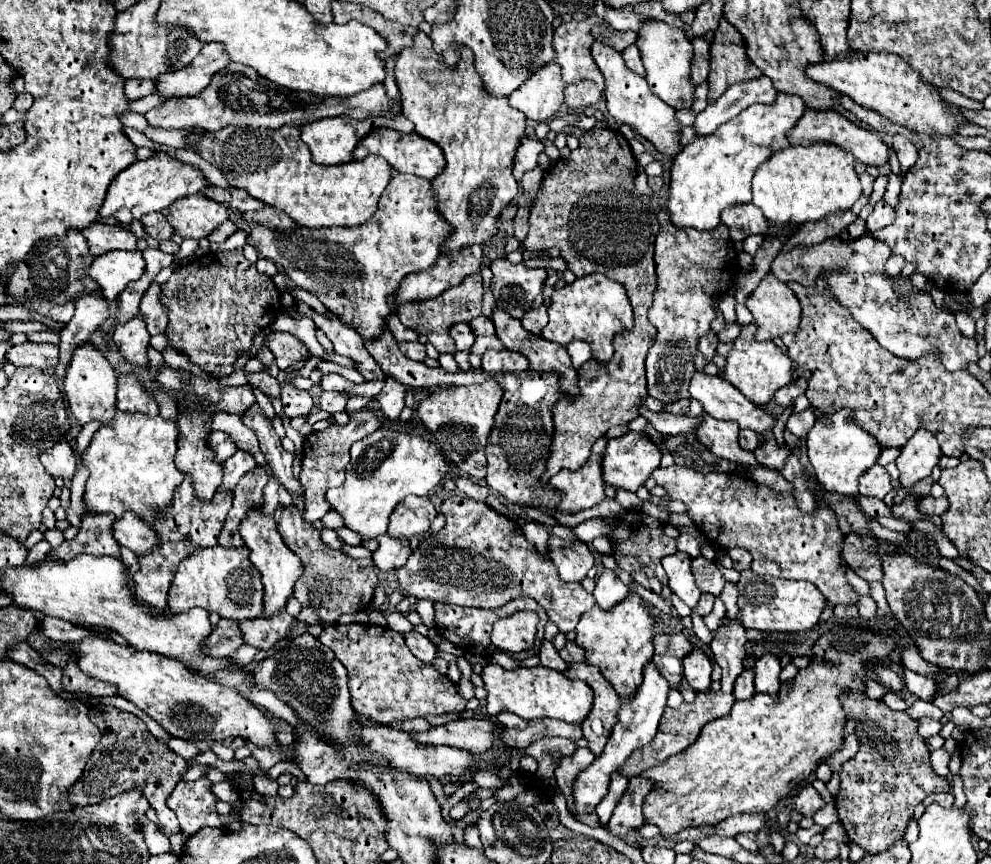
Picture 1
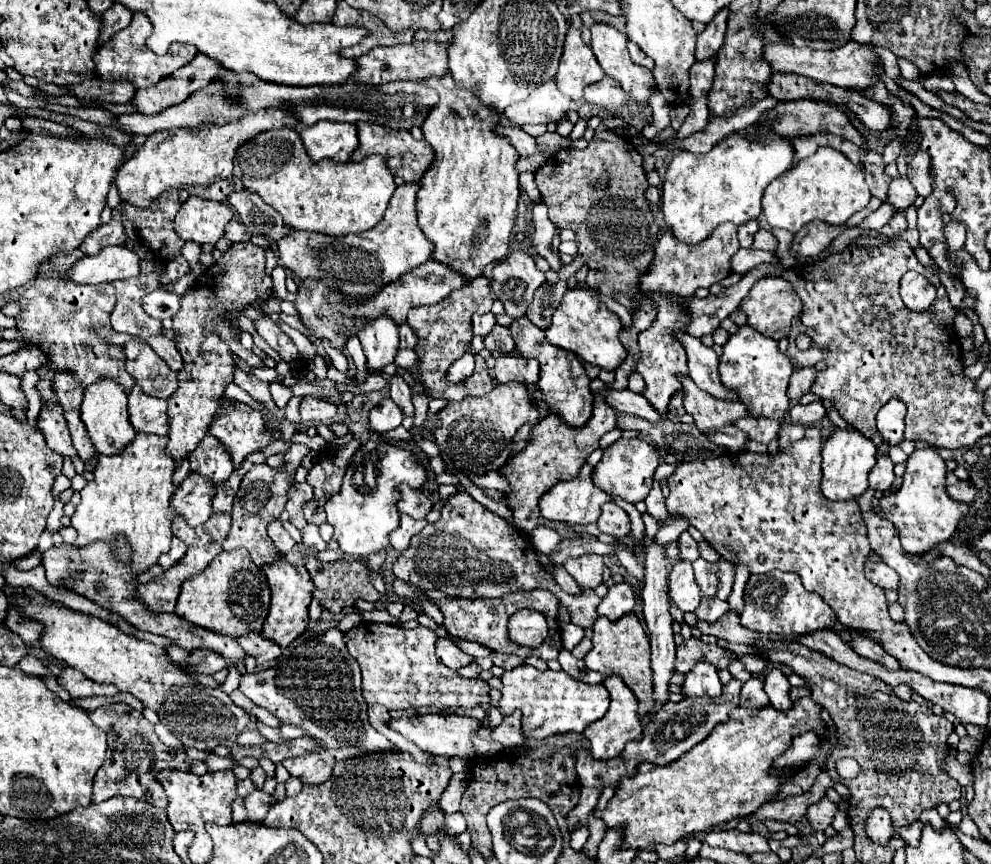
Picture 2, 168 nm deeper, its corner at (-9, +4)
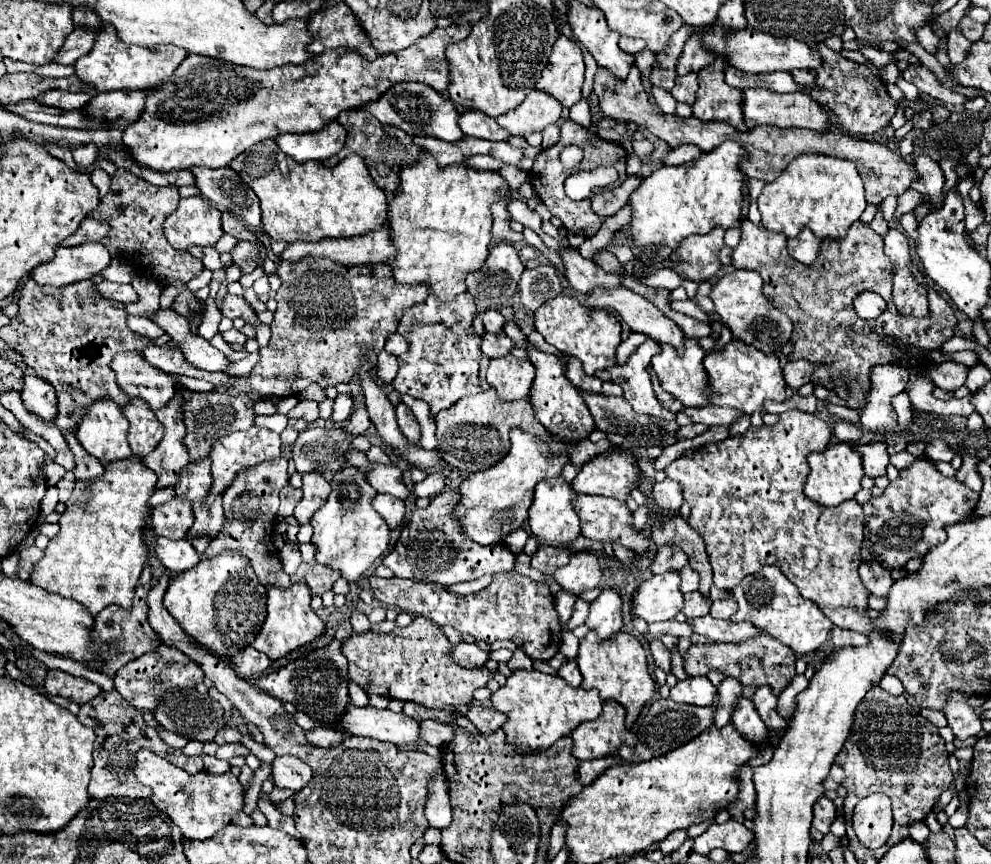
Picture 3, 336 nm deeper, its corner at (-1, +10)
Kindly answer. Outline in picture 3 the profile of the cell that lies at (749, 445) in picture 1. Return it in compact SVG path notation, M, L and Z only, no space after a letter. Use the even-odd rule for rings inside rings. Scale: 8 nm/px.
M690 424L690 426L682 426L682 428L678 428L678 438L682 440L682 438L694 438L694 436L698 436L698 434L702 434L702 432L706 432L708 430L708 426L706 424Z

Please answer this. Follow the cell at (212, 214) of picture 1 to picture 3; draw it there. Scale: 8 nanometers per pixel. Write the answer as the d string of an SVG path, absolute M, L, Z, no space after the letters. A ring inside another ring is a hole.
M202 196L182 198L174 214L164 220L164 234L178 250L190 246L214 246L224 234L220 228L220 212Z

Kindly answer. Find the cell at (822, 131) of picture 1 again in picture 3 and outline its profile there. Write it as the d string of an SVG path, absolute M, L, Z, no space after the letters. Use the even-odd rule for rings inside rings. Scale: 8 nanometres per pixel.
M752 88L744 90L744 120L748 128L754 126L778 126L778 128L810 128L810 130L826 130L828 128L828 112L822 108L816 100L812 100L806 92L794 92L794 94L778 94L764 88Z

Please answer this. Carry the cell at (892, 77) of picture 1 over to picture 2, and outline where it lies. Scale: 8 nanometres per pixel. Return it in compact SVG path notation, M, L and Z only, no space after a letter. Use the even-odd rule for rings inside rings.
M848 42L842 48L824 50L824 52L812 48L796 48L792 44L766 44L762 48L762 58L772 68L772 72L798 74L812 78L816 82L830 82L834 86L842 86L848 90L866 90L866 86L880 80L874 72L874 62L878 60L878 56L872 52L872 48L858 42Z

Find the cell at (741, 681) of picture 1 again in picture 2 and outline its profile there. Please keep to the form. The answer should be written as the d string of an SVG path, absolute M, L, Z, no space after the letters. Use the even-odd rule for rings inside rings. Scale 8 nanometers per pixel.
M750 678L746 684L742 684L740 706L742 708L756 708L756 710L770 706L770 700L768 700L766 692L762 690L762 680L760 678Z

